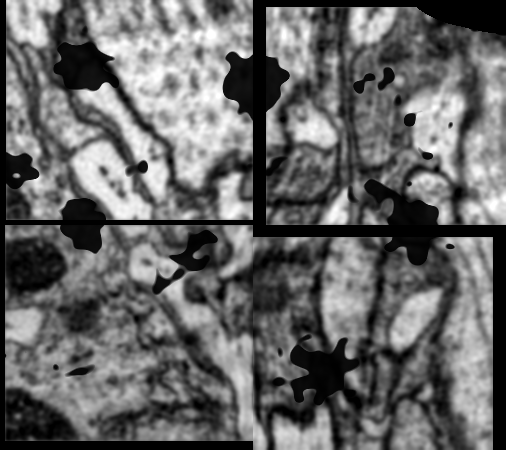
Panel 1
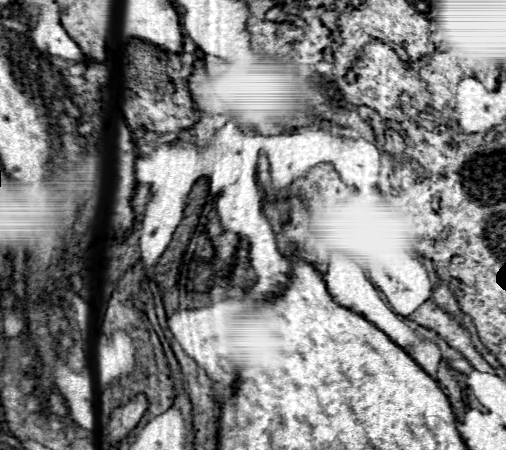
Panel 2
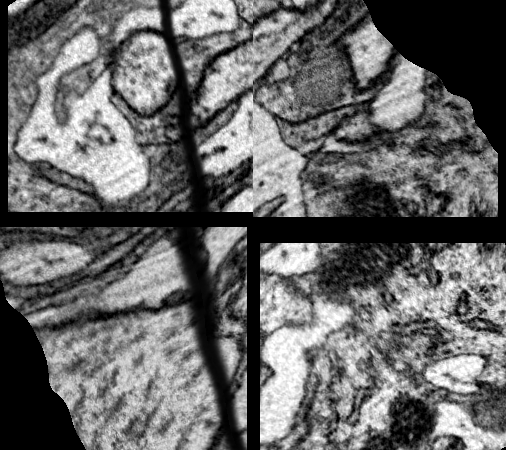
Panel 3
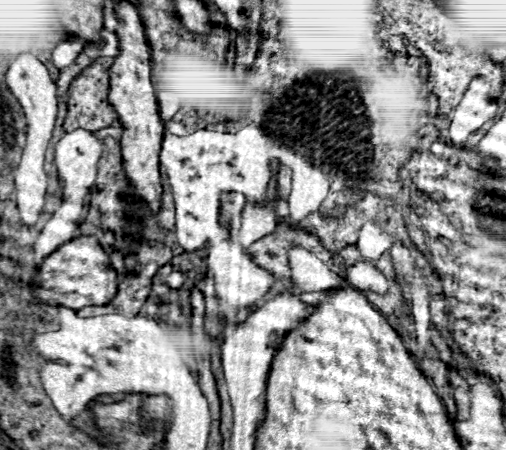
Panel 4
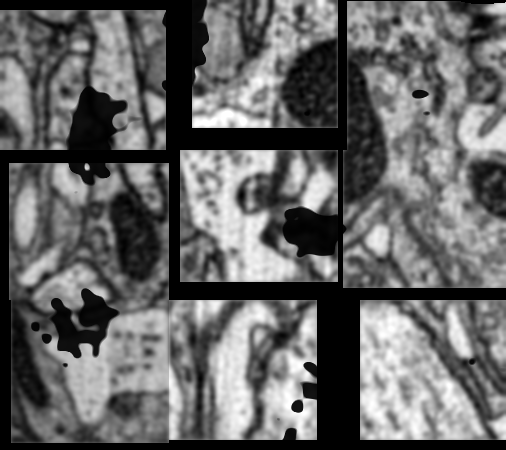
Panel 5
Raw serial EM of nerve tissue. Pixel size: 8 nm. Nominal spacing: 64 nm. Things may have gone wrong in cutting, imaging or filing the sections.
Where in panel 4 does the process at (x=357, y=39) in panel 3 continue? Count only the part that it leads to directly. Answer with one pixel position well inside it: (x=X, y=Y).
(x=192, y=14)

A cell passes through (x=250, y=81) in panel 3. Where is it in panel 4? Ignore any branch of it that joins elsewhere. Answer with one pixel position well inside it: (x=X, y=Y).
(x=132, y=95)

